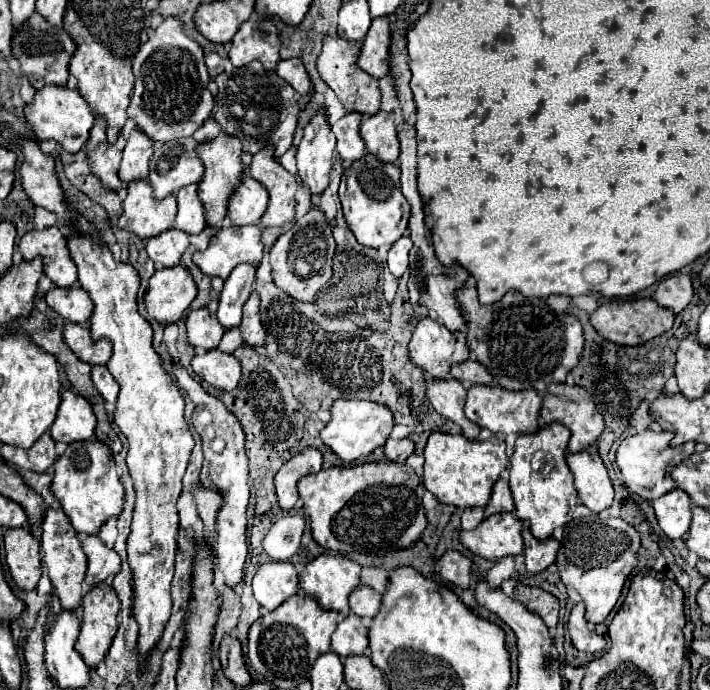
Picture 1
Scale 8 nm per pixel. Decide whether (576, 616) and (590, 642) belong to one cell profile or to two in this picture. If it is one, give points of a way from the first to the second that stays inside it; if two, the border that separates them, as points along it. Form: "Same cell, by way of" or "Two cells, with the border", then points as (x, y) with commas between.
Same cell, by way of (584, 629)

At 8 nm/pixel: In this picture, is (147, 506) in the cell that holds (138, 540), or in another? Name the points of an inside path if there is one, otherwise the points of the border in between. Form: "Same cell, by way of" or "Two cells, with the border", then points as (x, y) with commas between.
Same cell, by way of (142, 522)

